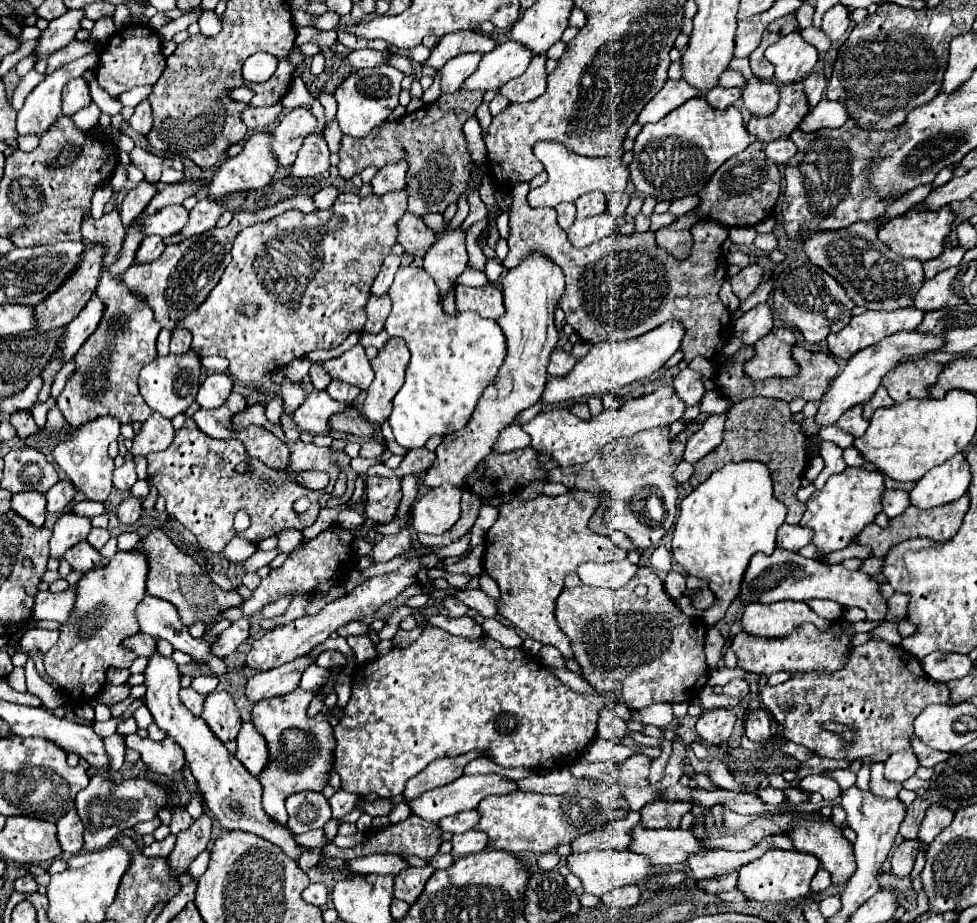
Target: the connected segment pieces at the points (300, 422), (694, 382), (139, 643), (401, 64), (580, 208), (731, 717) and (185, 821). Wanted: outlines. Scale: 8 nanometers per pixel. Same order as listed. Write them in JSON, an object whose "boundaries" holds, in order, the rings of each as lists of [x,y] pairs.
{"boundaries":[[[[312,391],[306,401],[296,409],[294,413],[294,423],[312,435],[326,435],[330,433],[330,415],[346,411],[350,405],[338,403],[330,399],[326,391]]],[[[690,367],[682,369],[682,371],[676,375],[676,379],[674,379],[674,389],[676,389],[678,397],[680,397],[688,407],[700,403],[700,399],[702,399],[704,393],[706,393],[700,373],[692,371]]],[[[138,633],[138,635],[130,637],[130,639],[126,639],[124,643],[126,643],[136,655],[150,657],[150,655],[156,653],[156,643],[158,643],[158,639],[152,637],[152,635],[146,635],[146,633]]],[[[394,55],[390,56],[390,59],[387,61],[388,65],[394,65],[397,69],[402,71],[406,76],[412,75],[412,63],[411,59],[406,55]]],[[[590,191],[586,195],[580,195],[576,199],[576,217],[578,219],[586,219],[592,215],[600,215],[602,211],[606,211],[606,197],[600,191]]],[[[718,707],[702,713],[702,717],[696,723],[696,731],[708,745],[722,745],[730,739],[734,723],[736,713],[732,709]]],[[[176,807],[176,809],[172,811],[170,831],[172,831],[172,835],[178,835],[180,831],[186,831],[192,823],[194,823],[194,819],[186,813],[186,809],[184,809],[184,807]]]]}

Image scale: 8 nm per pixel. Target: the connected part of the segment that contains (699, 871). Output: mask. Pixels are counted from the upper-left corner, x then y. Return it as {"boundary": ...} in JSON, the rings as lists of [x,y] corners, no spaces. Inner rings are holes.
{"boundary":[[[778,834],[766,837],[762,843],[750,850],[742,851],[742,853],[734,853],[734,851],[700,851],[700,853],[688,855],[684,865],[686,865],[686,869],[692,871],[692,875],[696,879],[710,879],[714,875],[734,871],[734,869],[738,869],[738,867],[747,864],[748,861],[752,861],[752,859],[760,858],[772,847],[794,850],[789,836]]]}

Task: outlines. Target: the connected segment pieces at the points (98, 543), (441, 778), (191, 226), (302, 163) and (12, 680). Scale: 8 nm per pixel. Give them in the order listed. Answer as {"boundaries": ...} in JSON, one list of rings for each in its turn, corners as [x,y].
{"boundaries":[[[[94,527],[92,531],[90,531],[90,535],[88,535],[88,543],[94,547],[94,549],[102,549],[104,545],[106,545],[106,541],[110,539],[110,533],[106,531],[106,529],[98,529],[98,527]]],[[[470,751],[458,757],[444,757],[444,759],[436,759],[434,763],[430,763],[422,773],[414,775],[414,779],[410,779],[410,783],[406,783],[404,795],[406,801],[422,795],[424,791],[442,787],[446,783],[452,783],[454,779],[458,779],[458,775],[464,773],[464,767],[468,761],[486,755],[484,751]]],[[[200,199],[190,211],[188,211],[188,223],[178,231],[178,235],[170,235],[164,239],[164,245],[174,245],[180,243],[192,235],[200,235],[204,231],[210,231],[216,227],[216,221],[220,213],[224,213],[226,207],[220,201],[210,201],[210,199]]],[[[306,135],[300,151],[298,151],[298,159],[294,161],[292,169],[290,169],[290,181],[302,181],[306,177],[316,177],[324,171],[328,171],[330,167],[330,151],[328,145],[324,141],[322,135]]],[[[14,667],[12,673],[6,677],[6,681],[8,681],[8,685],[10,685],[12,689],[16,689],[16,691],[20,691],[20,693],[24,693],[24,691],[26,691],[24,668]]]]}

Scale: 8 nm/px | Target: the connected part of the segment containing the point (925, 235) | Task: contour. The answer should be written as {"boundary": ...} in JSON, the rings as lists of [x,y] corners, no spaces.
{"boundary":[[[916,205],[916,207],[908,209],[904,215],[890,219],[890,223],[886,223],[886,227],[880,227],[878,239],[882,243],[886,243],[900,257],[914,257],[918,261],[928,261],[928,259],[936,259],[942,253],[944,239],[952,229],[952,221],[954,221],[954,215],[952,215],[950,207],[940,207],[938,211],[928,211],[922,205]]]}

